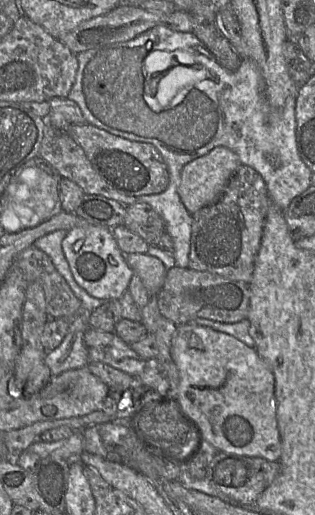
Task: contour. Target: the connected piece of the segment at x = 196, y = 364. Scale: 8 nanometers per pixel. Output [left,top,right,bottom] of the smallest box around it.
[171,323,280,460]

